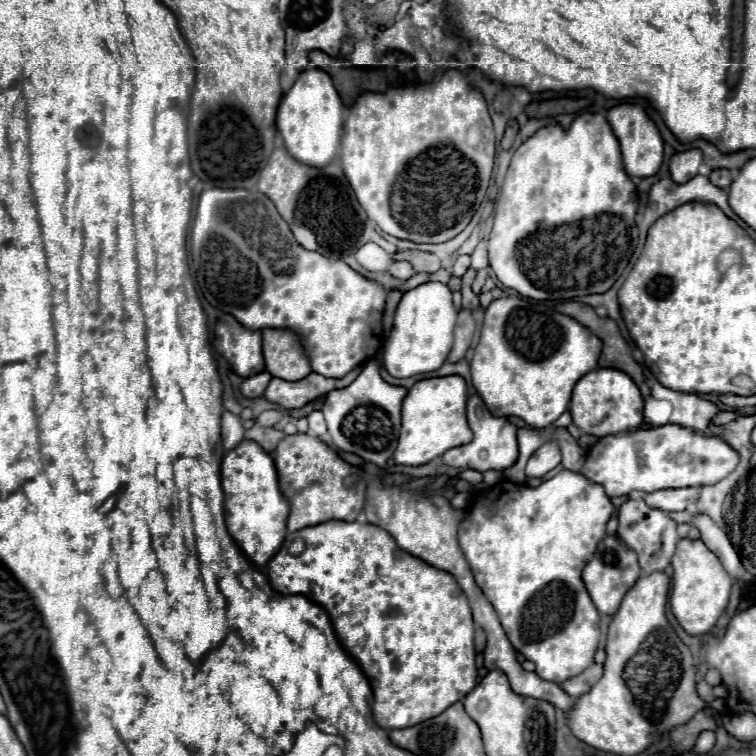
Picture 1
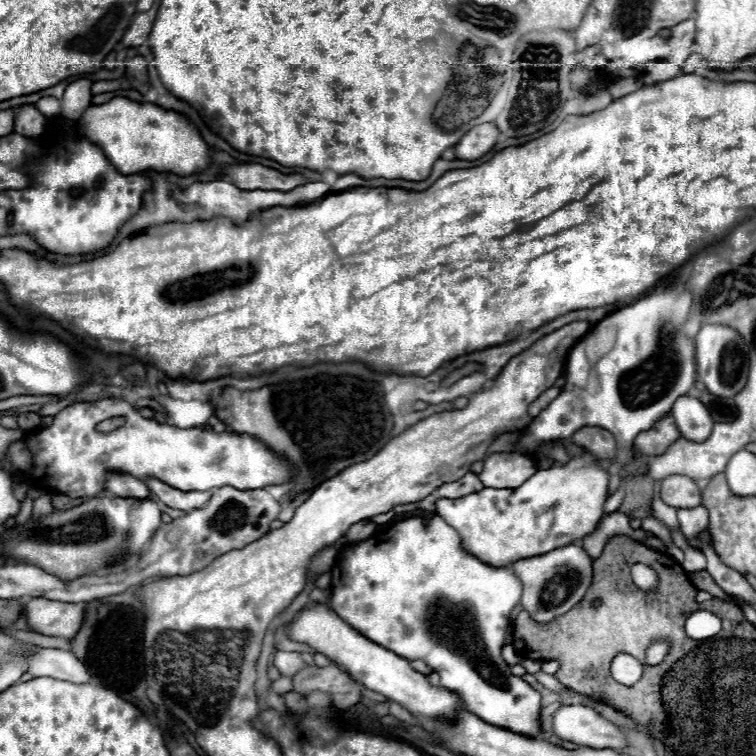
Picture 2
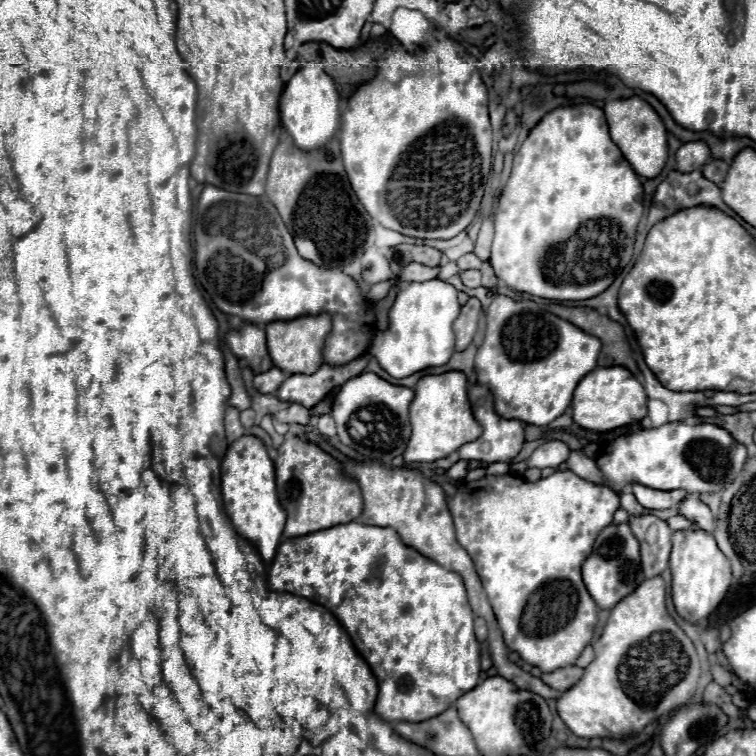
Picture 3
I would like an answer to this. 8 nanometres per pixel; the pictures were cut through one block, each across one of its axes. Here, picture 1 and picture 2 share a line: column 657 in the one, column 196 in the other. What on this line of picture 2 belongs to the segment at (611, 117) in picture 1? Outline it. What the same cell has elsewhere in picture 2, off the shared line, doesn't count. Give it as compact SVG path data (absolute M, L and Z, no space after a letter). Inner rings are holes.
M112 98L100 106L88 106L78 120L78 126L88 140L104 148L104 154L120 174L156 170L188 176L204 172L212 164L210 146L202 140L198 128L184 114L156 104L140 104L130 98Z

